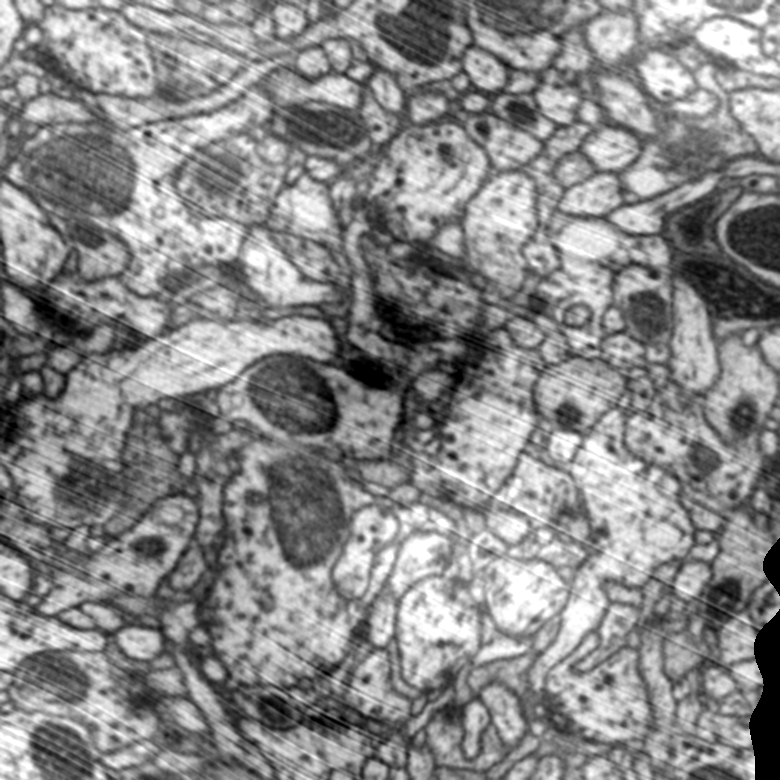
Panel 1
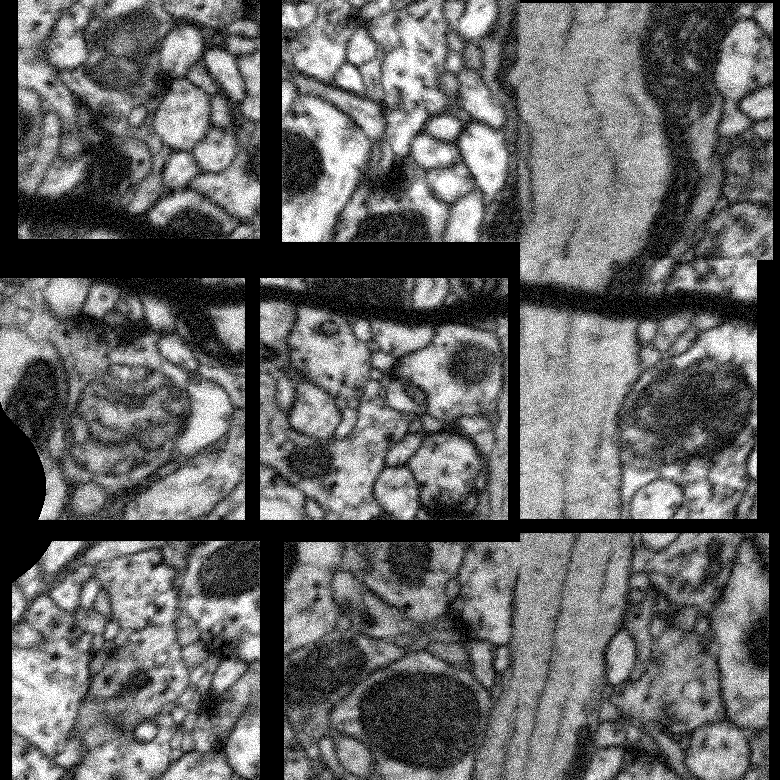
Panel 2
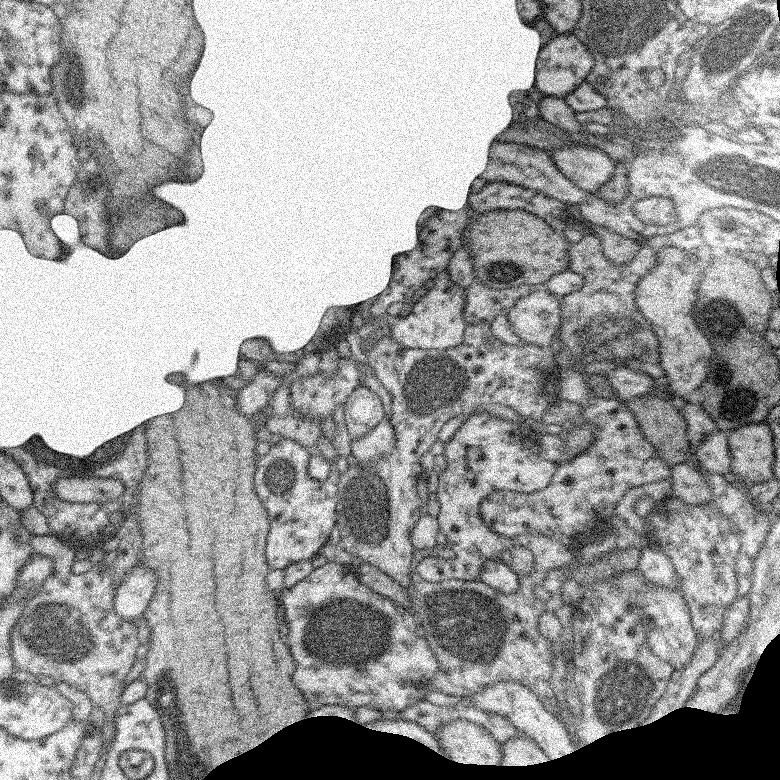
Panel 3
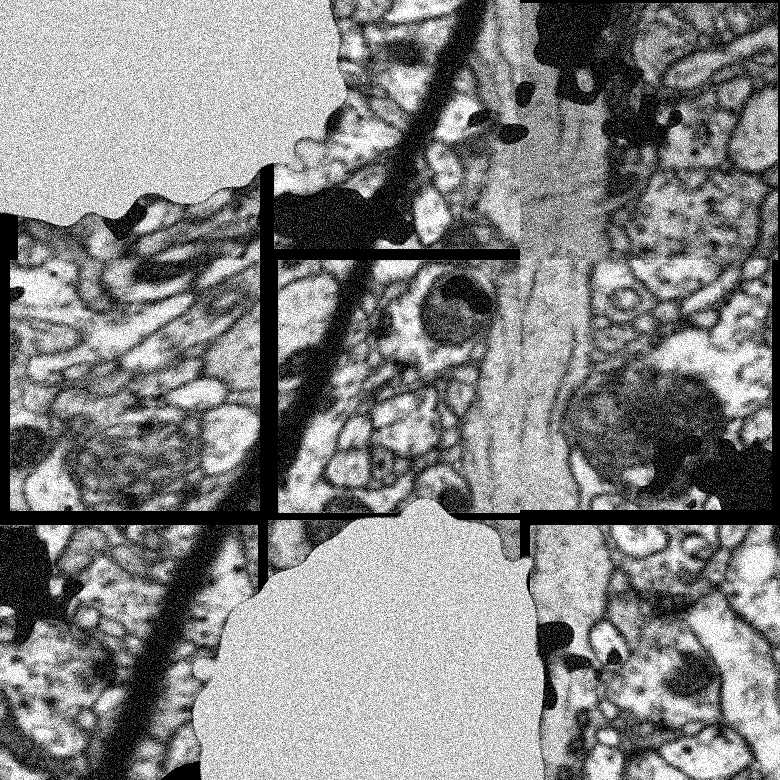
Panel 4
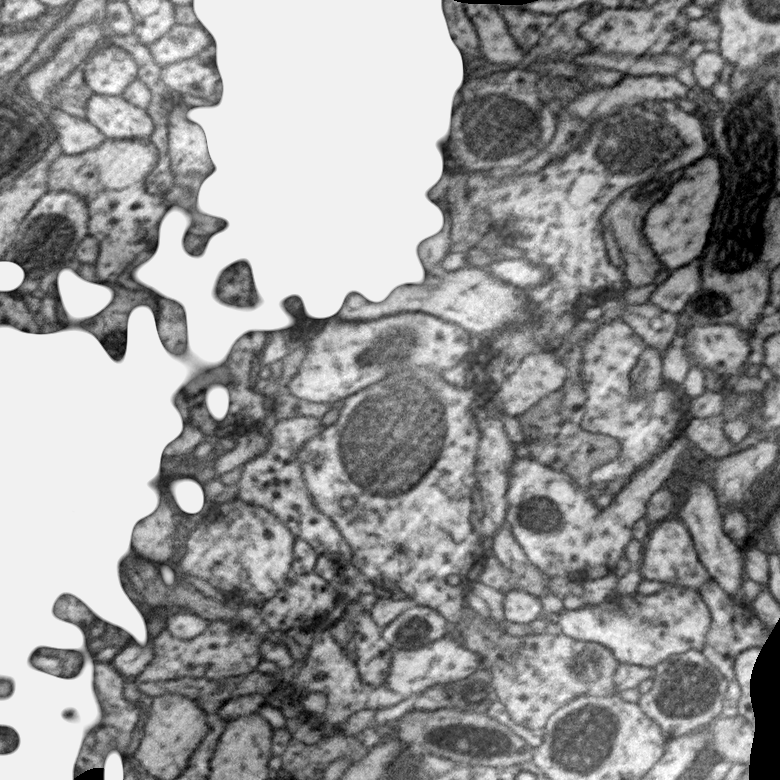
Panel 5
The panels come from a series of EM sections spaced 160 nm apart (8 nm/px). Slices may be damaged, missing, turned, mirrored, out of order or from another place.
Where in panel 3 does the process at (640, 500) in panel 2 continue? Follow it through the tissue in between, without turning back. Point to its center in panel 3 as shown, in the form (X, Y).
(73, 490)

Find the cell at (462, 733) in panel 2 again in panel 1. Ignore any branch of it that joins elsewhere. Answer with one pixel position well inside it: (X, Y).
(303, 759)

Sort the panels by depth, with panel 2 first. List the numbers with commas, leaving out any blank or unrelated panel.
2, 4, 3, 1, 5

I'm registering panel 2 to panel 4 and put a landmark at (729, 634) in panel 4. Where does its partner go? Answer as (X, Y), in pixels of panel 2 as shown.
(740, 619)

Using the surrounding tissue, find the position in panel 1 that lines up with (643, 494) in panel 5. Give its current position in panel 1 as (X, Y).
(39, 524)

